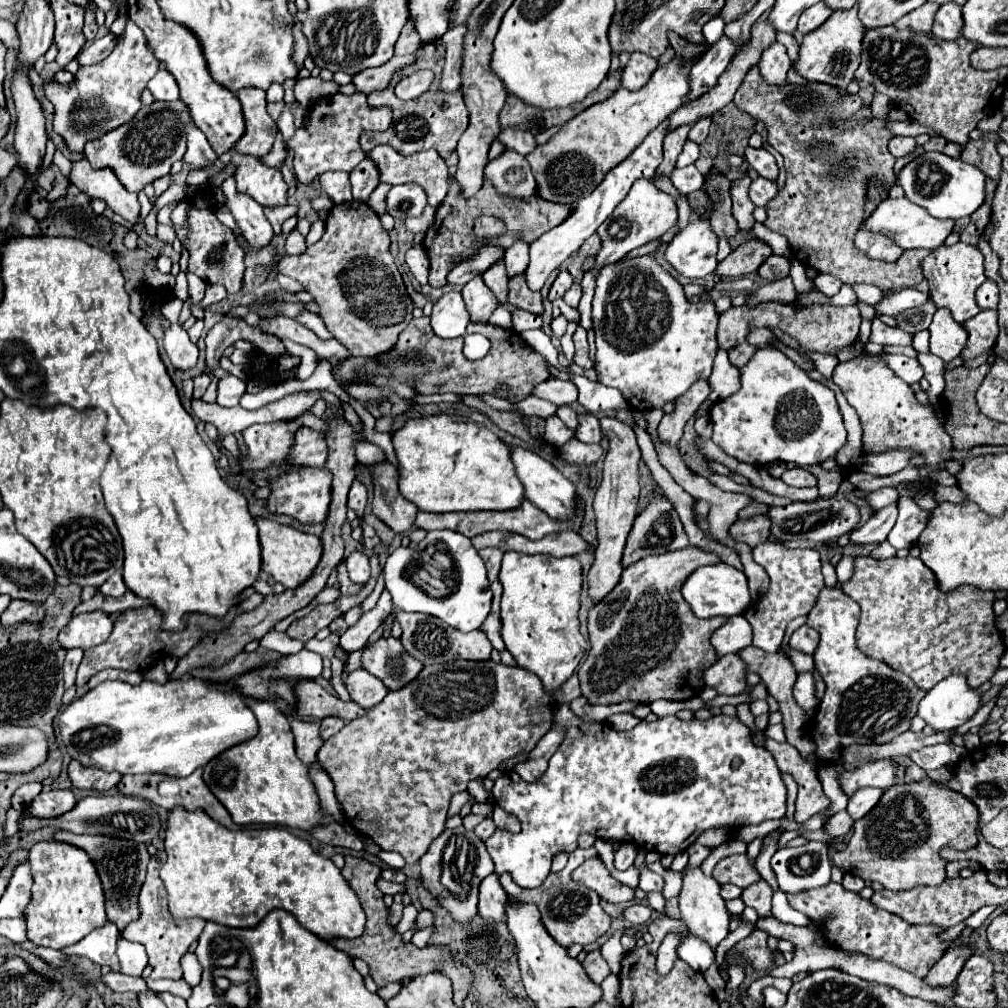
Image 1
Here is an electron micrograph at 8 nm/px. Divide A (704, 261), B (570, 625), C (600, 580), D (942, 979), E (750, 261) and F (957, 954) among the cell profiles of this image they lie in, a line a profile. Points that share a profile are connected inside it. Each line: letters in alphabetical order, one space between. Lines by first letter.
A
B
C
D F
E

